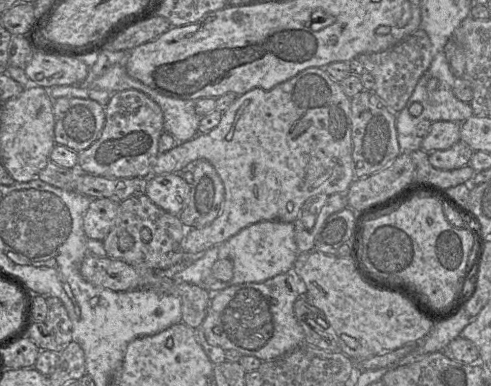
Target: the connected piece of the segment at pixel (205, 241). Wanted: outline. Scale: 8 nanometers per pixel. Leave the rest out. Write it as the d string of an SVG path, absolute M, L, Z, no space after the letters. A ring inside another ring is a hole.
M311 67L307 68L291 79L282 82L270 90L254 88L240 95L237 100L223 112L220 123L211 131L200 134L187 142L179 143L171 150L160 153L153 166L153 175L169 174L178 172L187 165L197 160L207 160L210 162L219 174L224 184L224 202L223 208L219 216L210 224L201 228L190 228L186 230L182 241L184 254L195 254L206 251L209 248L220 245L232 236L236 235L245 227L264 220L292 222L297 219L299 212L307 199L316 194L332 195L334 193L346 193L351 183L355 180L352 159L352 136L351 136L351 120L350 120L351 99L342 91L338 82L332 79L326 72L325 68Z

